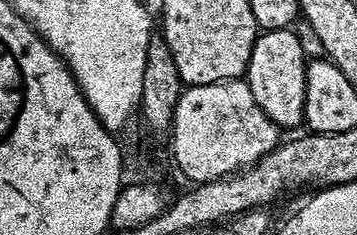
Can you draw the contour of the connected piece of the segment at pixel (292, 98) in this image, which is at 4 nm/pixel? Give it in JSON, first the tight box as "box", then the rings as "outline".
{"box":[246,28,308,128],"outline":[[[292,28],[266,30],[257,37],[250,56],[246,81],[250,92],[254,92],[254,100],[258,100],[258,108],[266,112],[274,125],[287,128],[304,122],[307,71],[308,62]]]}

